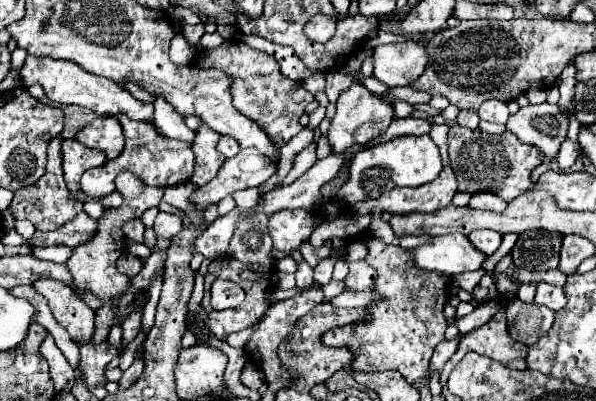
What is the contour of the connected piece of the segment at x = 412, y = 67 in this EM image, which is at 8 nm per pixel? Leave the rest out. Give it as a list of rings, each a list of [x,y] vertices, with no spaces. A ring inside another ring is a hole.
[[[406,41],[398,45],[378,45],[372,51],[374,77],[390,88],[406,86],[422,75],[428,55],[424,43]]]

